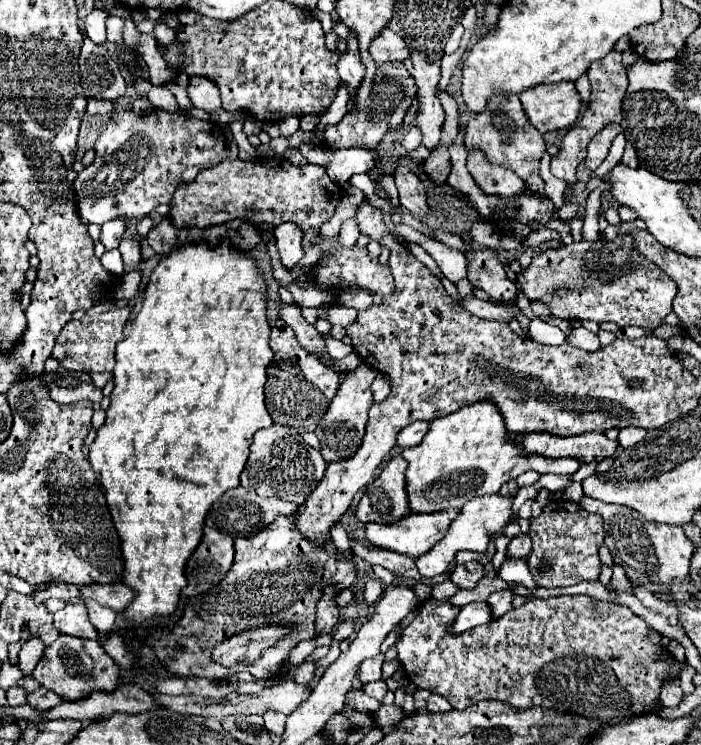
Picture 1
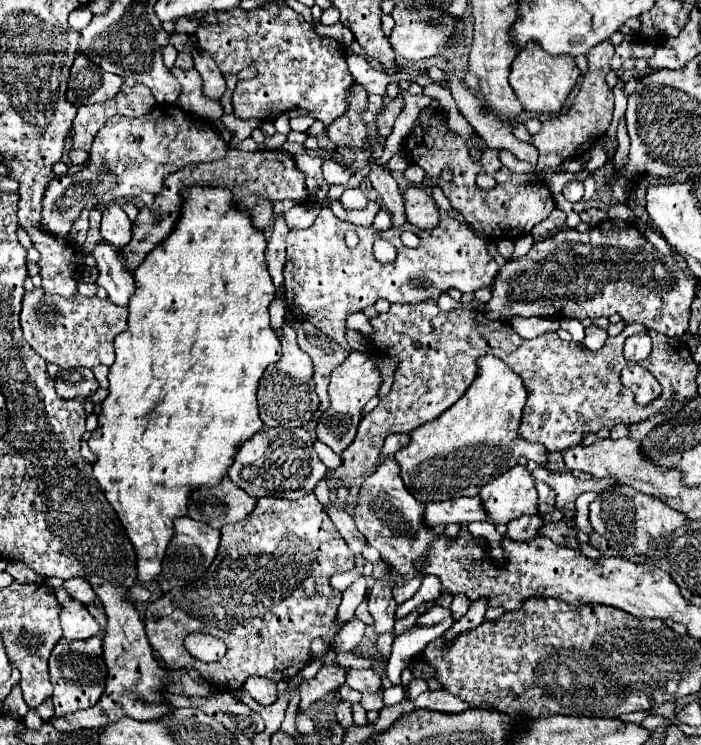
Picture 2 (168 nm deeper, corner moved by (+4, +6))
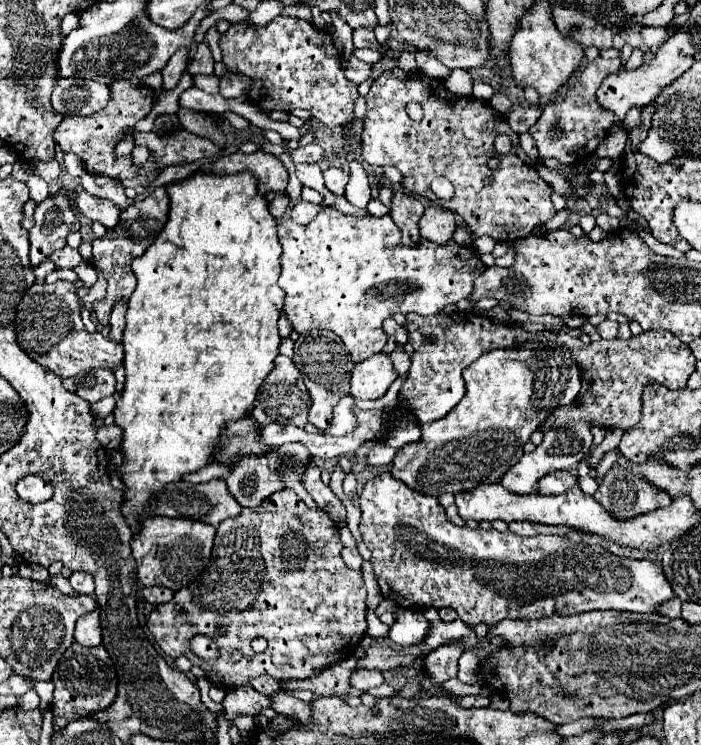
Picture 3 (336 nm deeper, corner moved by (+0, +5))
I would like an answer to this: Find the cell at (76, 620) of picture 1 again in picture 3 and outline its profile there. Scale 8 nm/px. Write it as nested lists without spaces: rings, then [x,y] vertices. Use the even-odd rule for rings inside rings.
[[[97,610],[85,614],[77,620],[75,642],[81,646],[99,646],[101,644],[101,620],[99,620]]]

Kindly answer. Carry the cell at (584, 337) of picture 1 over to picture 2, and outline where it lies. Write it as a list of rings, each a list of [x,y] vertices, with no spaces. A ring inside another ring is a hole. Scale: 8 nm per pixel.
[[[589,325],[587,329],[585,329],[585,347],[587,349],[591,349],[591,351],[597,351],[603,343],[605,343],[605,339],[607,339],[607,331],[605,329],[601,329],[601,327],[597,327],[597,325]]]

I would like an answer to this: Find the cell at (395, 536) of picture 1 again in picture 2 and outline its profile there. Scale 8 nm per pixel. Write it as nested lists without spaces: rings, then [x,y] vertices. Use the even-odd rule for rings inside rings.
[[[457,497],[443,503],[429,503],[425,509],[425,523],[429,527],[435,525],[449,525],[449,523],[461,523],[467,525],[471,521],[485,521],[487,513],[483,509],[483,503],[477,497]]]

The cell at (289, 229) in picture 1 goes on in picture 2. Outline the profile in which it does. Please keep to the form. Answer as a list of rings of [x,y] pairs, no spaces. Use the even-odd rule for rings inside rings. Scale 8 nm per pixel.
[[[303,203],[303,205],[295,205],[293,209],[289,209],[285,213],[285,221],[289,225],[289,229],[305,229],[311,227],[313,221],[317,219],[321,211],[319,203]]]

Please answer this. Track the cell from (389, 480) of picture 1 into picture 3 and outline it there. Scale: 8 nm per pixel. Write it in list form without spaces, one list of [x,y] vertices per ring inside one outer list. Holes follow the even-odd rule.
[[[383,472],[369,480],[359,498],[361,524],[365,546],[371,550],[371,564],[381,586],[381,594],[405,608],[427,608],[427,606],[449,606],[459,618],[475,626],[485,622],[489,626],[505,618],[539,620],[555,612],[559,614],[581,614],[589,610],[625,610],[625,612],[659,612],[659,606],[675,598],[661,566],[651,560],[631,560],[611,554],[603,548],[601,540],[585,536],[577,546],[561,536],[533,536],[517,538],[511,532],[497,530],[471,530],[467,526],[455,526],[447,520],[443,506],[437,498],[423,496],[409,490],[401,480],[395,480],[389,472]]]

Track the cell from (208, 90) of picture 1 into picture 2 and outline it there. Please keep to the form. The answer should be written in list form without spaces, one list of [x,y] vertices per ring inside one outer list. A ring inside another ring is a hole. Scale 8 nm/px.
[[[197,49],[193,53],[195,59],[195,69],[199,71],[201,79],[203,79],[203,91],[207,97],[211,99],[219,99],[225,93],[225,79],[221,75],[221,71],[217,69],[215,61],[211,59],[211,55],[207,51]]]

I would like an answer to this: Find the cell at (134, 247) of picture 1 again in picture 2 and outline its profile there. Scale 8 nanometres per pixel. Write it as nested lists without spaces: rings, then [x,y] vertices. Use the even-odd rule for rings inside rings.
[[[109,203],[101,207],[101,213],[103,213],[103,219],[101,219],[103,239],[117,249],[125,247],[131,239],[131,221],[125,215],[125,211],[117,203]]]

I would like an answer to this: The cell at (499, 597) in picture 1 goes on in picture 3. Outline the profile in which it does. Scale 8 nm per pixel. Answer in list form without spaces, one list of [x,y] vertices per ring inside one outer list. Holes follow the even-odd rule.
[[[459,642],[443,644],[429,652],[423,660],[425,674],[431,678],[433,684],[447,682],[449,678],[457,678],[457,660],[463,654],[463,646]]]

